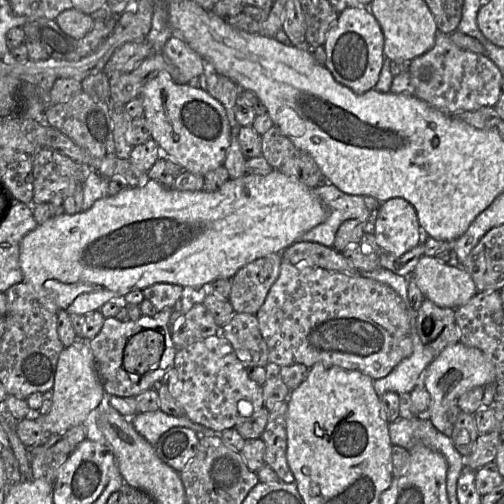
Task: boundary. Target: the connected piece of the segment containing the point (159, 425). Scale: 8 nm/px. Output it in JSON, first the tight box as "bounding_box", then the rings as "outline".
{"bounding_box":[129,410,222,445],"outline":[[[161,410],[146,413],[136,413],[129,418],[135,430],[155,445],[162,434],[173,427],[185,427],[195,431],[199,436],[221,438],[222,432],[209,429],[192,422],[186,415],[181,417],[170,416]]]}

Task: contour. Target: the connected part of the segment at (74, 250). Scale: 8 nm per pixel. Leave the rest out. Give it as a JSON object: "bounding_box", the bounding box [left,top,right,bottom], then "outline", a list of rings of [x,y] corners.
{"bounding_box":[19,170,328,316],"outline":[[[273,170],[266,175],[245,174],[236,179],[229,179],[214,192],[180,191],[168,188],[149,180],[144,187],[128,187],[114,196],[106,196],[97,200],[90,209],[69,215],[63,213],[52,217],[26,234],[20,242],[19,265],[25,282],[34,293],[38,302],[51,313],[66,311],[85,316],[89,312],[99,311],[100,307],[114,298],[121,298],[129,292],[140,290],[157,283],[176,284],[188,290],[204,290],[212,281],[224,278],[231,279],[245,265],[272,253],[282,253],[288,246],[300,240],[301,236],[315,226],[324,222],[328,209],[315,190],[303,183]]]}

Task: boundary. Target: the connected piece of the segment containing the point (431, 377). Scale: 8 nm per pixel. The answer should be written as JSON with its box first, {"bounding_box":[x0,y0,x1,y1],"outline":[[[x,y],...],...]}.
{"bounding_box":[421,343,496,436],"outline":[[[456,343],[444,348],[427,366],[424,371],[424,389],[430,395],[430,404],[421,418],[431,421],[435,429],[451,436],[453,424],[447,420],[446,412],[453,401],[475,387],[496,381],[495,368],[490,360],[478,348]]]}

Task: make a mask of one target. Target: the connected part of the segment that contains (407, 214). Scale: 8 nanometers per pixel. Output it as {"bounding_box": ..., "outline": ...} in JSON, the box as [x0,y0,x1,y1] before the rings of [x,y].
{"bounding_box":[373,197,423,257],"outline":[[[396,197],[382,202],[374,213],[373,234],[380,250],[398,257],[422,242],[423,231],[415,208]]]}

